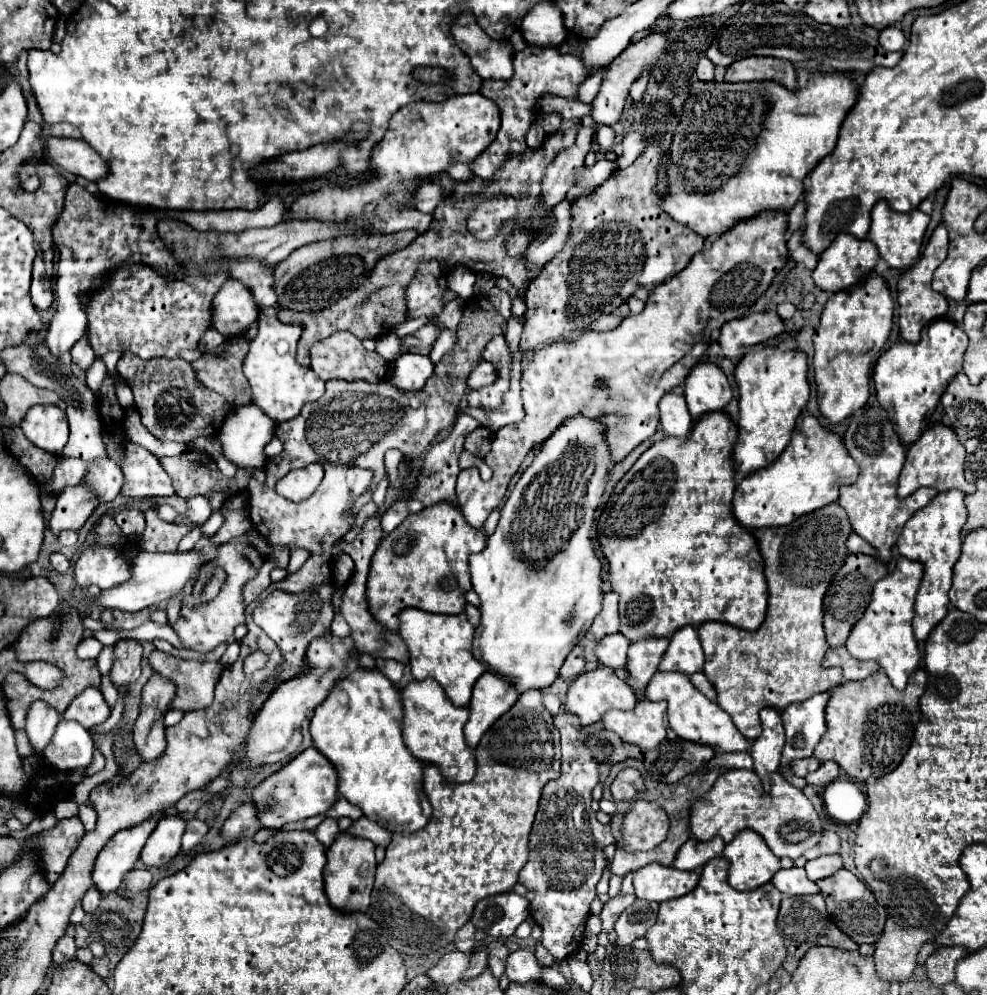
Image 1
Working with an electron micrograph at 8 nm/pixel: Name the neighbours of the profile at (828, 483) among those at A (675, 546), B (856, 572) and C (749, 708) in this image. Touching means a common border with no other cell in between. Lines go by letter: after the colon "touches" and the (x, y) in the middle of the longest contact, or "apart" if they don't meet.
A: touches (732, 509)
B: apart
C: touches (795, 518)

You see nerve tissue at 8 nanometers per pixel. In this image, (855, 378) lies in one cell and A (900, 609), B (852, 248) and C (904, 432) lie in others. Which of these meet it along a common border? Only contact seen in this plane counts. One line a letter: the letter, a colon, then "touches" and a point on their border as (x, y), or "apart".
A: apart
B: touches (848, 288)
C: touches (874, 366)

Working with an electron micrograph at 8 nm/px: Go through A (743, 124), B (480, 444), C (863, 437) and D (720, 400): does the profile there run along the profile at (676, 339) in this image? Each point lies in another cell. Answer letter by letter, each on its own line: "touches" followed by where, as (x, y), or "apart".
A: touches (752, 216)
B: touches (490, 445)
C: apart
D: touches (691, 370)

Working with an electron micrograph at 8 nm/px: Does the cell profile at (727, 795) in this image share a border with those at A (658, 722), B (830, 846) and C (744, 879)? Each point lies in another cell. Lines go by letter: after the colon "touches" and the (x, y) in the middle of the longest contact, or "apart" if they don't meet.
A: apart
B: touches (815, 844)
C: touches (760, 836)

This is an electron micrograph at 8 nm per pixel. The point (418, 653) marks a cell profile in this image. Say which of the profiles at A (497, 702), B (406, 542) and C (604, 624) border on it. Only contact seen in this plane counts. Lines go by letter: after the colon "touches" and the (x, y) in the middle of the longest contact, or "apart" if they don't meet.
A: touches (473, 686)
B: touches (427, 611)
C: apart

